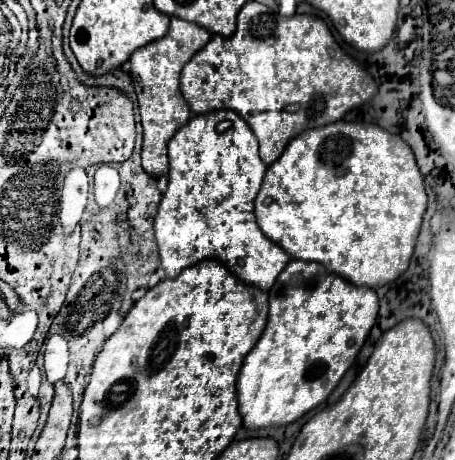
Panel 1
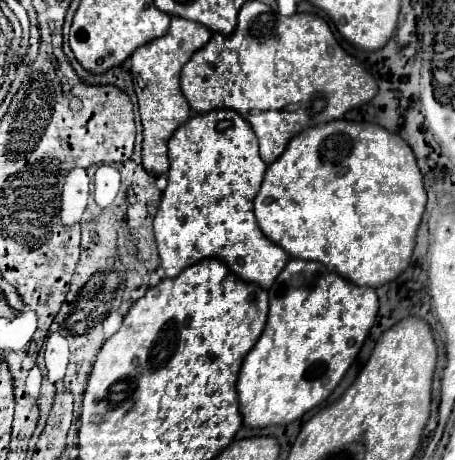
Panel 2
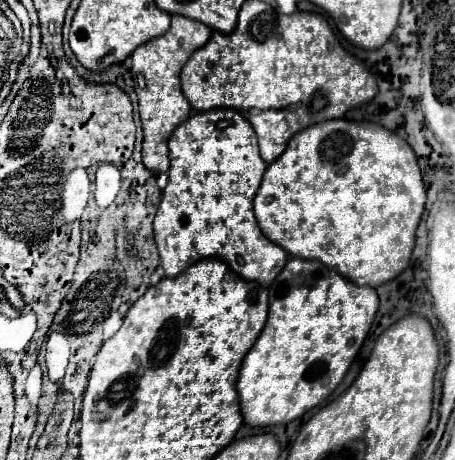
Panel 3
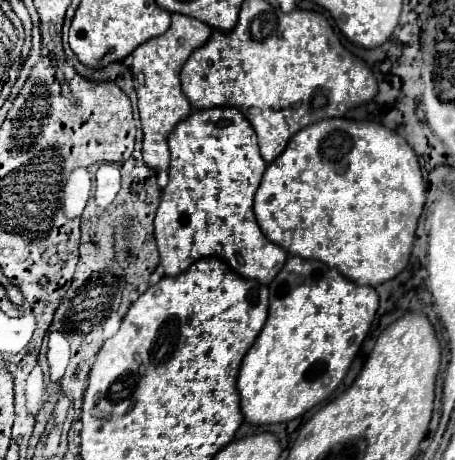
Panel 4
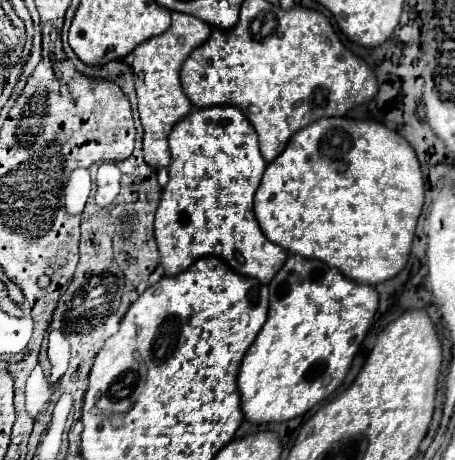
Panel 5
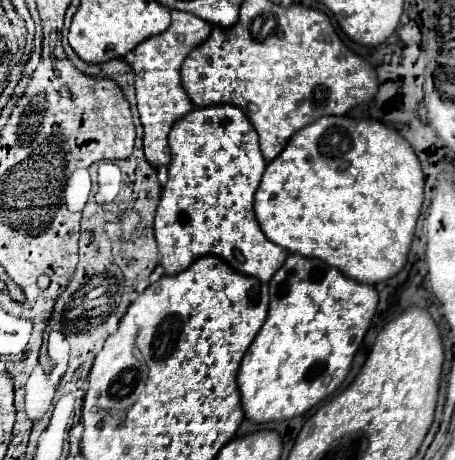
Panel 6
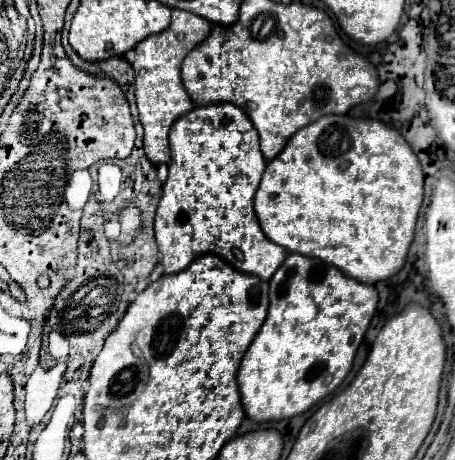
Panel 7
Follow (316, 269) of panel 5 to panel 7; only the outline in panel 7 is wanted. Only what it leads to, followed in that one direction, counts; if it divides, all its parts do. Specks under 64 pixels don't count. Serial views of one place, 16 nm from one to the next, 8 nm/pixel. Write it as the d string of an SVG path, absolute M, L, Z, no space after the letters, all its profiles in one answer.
M288 254L284 264L270 278L270 308L266 322L240 362L238 388L246 416L254 422L292 418L332 394L352 368L356 350L376 312L376 304L378 292L374 284L358 282L324 260Z

